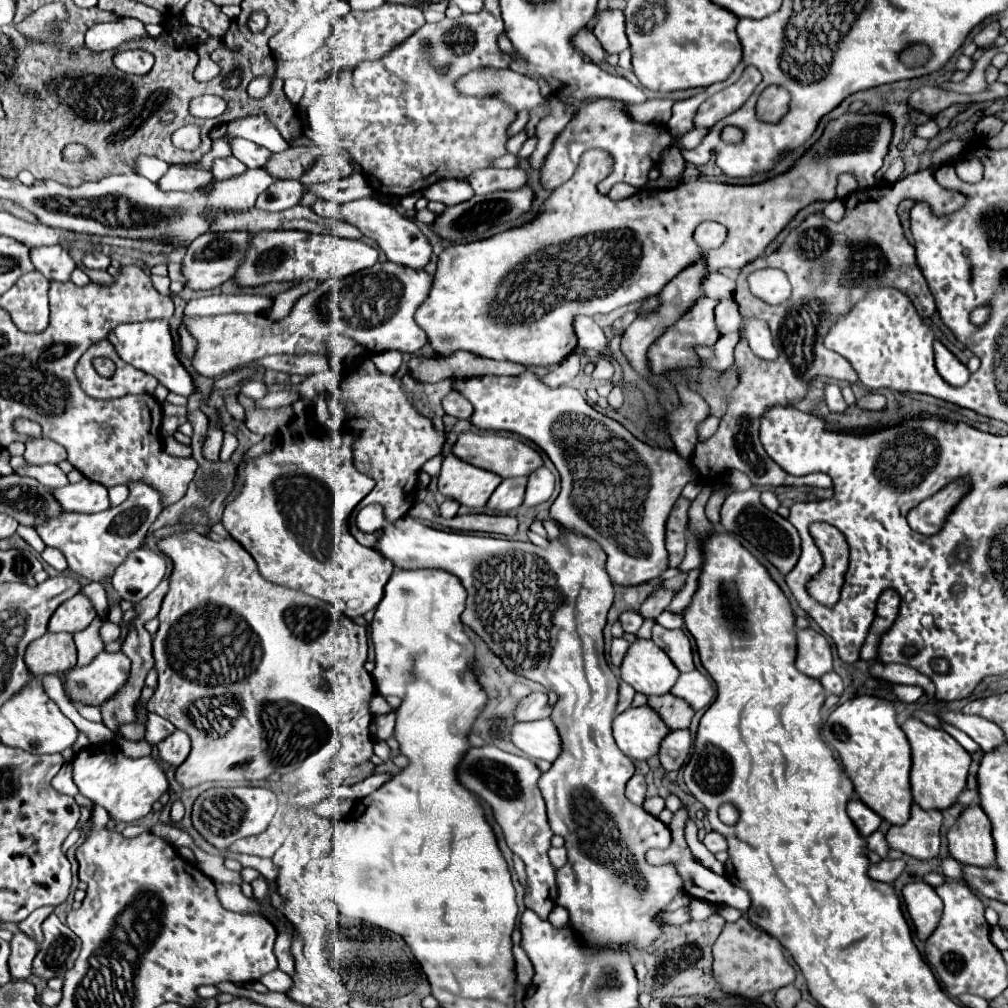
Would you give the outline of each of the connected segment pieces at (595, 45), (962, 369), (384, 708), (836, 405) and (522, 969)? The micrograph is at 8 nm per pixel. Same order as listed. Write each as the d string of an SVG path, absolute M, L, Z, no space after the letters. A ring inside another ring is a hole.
M582 29L582 33L578 33L578 37L574 37L574 47L580 53L584 53L586 57L590 57L592 63L596 63L596 65L604 63L606 57L608 57L606 51L602 49L602 45L598 43L598 39L590 31L586 31L586 29Z
M934 341L934 353L936 353L936 369L940 377L950 383L952 387L962 387L970 379L970 371L966 365L962 365L940 341Z
M376 695L376 697L374 697L374 701L370 703L370 709L372 709L374 715L386 715L386 713L392 713L392 711L394 711L382 695Z
M830 383L830 385L826 385L826 405L828 405L828 409L832 411L832 413L844 413L846 411L846 403L844 403L844 399L842 399L842 395L840 395L840 387L836 385L836 383Z
M514 945L514 957L516 957L516 975L518 975L518 983L528 985L534 977L534 965L530 965L530 957L526 955L526 951L522 949L522 945Z

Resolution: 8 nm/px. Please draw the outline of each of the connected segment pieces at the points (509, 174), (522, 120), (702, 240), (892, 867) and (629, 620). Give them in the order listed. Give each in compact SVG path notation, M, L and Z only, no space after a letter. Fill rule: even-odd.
M518 167L512 169L476 169L470 177L468 183L472 185L476 195L486 195L492 191L500 189L520 189L526 183L526 173Z
M527 110L521 111L516 120L508 127L507 134L509 137L519 133L521 130L525 128L529 120L529 114L527 114Z
M704 221L694 231L694 241L698 243L698 247L702 251L716 249L718 245L722 245L722 239L726 239L726 231L724 231L724 227L720 223Z
M882 859L880 863L870 865L868 875L870 875L872 879L876 879L876 881L892 883L894 879L900 877L900 873L904 871L904 867L906 867L906 863L904 863L902 859L896 859L896 861L892 861L892 859Z
M624 611L618 621L622 623L622 629L624 629L626 633L636 633L636 631L640 629L640 625L642 625L644 619L642 619L642 615L636 613L636 611Z

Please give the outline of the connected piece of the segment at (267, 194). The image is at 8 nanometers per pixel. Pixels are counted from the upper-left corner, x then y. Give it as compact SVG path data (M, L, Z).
M276 181L256 201L256 207L264 211L284 211L298 205L306 189L300 181Z

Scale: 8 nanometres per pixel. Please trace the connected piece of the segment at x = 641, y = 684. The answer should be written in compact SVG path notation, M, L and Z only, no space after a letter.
M636 639L620 665L620 677L648 697L668 693L678 673L670 657L652 639Z

